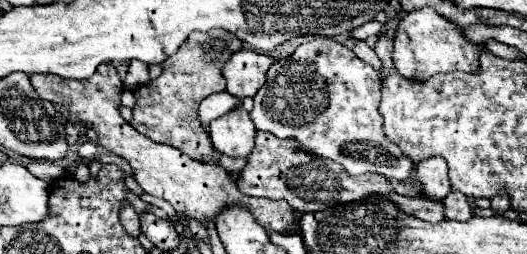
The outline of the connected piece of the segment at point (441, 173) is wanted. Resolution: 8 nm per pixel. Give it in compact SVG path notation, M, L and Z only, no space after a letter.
M439 156L427 158L417 164L415 178L427 196L443 200L451 192L451 180L447 174L447 162Z

